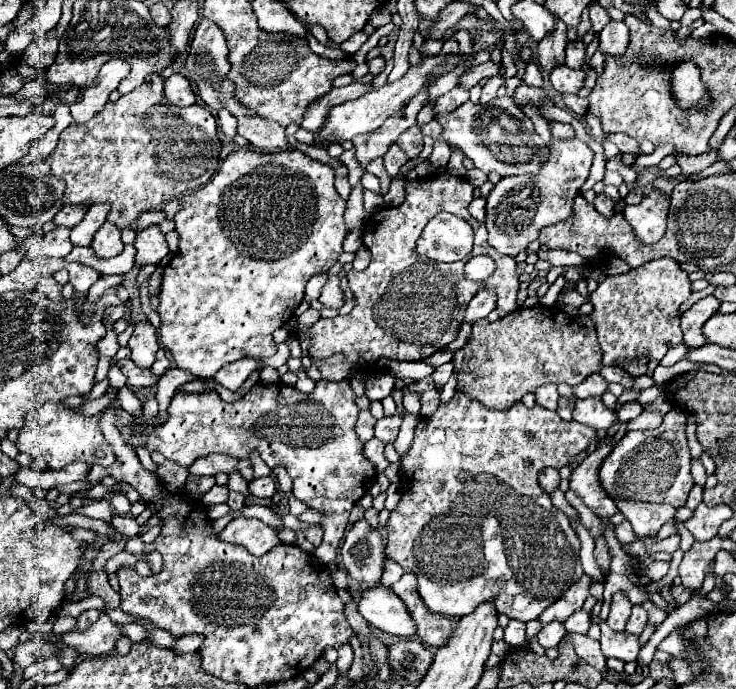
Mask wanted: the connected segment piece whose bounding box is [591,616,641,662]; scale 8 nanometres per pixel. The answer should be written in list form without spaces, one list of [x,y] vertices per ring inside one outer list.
[[[599,616],[591,618],[593,623],[600,626],[603,636],[601,636],[601,650],[605,652],[605,656],[613,656],[619,658],[623,662],[635,662],[637,654],[639,654],[639,640],[627,632],[615,632],[607,626]]]

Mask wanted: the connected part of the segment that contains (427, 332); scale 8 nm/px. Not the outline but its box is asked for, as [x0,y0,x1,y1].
[305,172,519,366]

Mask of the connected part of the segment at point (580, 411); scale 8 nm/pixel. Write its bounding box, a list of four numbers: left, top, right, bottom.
[573,396,617,430]

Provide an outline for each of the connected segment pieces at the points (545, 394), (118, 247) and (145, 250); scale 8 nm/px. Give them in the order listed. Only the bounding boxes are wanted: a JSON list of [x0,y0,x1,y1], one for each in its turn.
[[535,384,559,410],[91,222,123,258],[135,224,169,264]]

